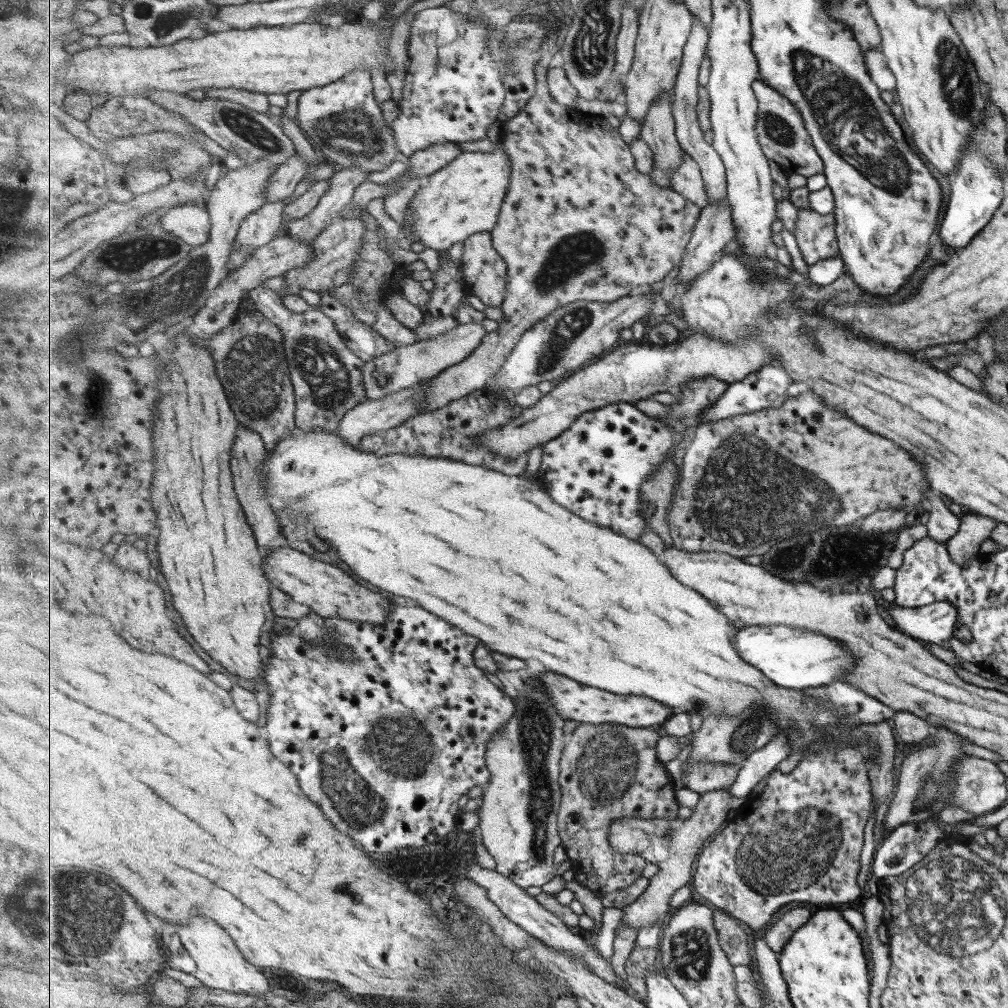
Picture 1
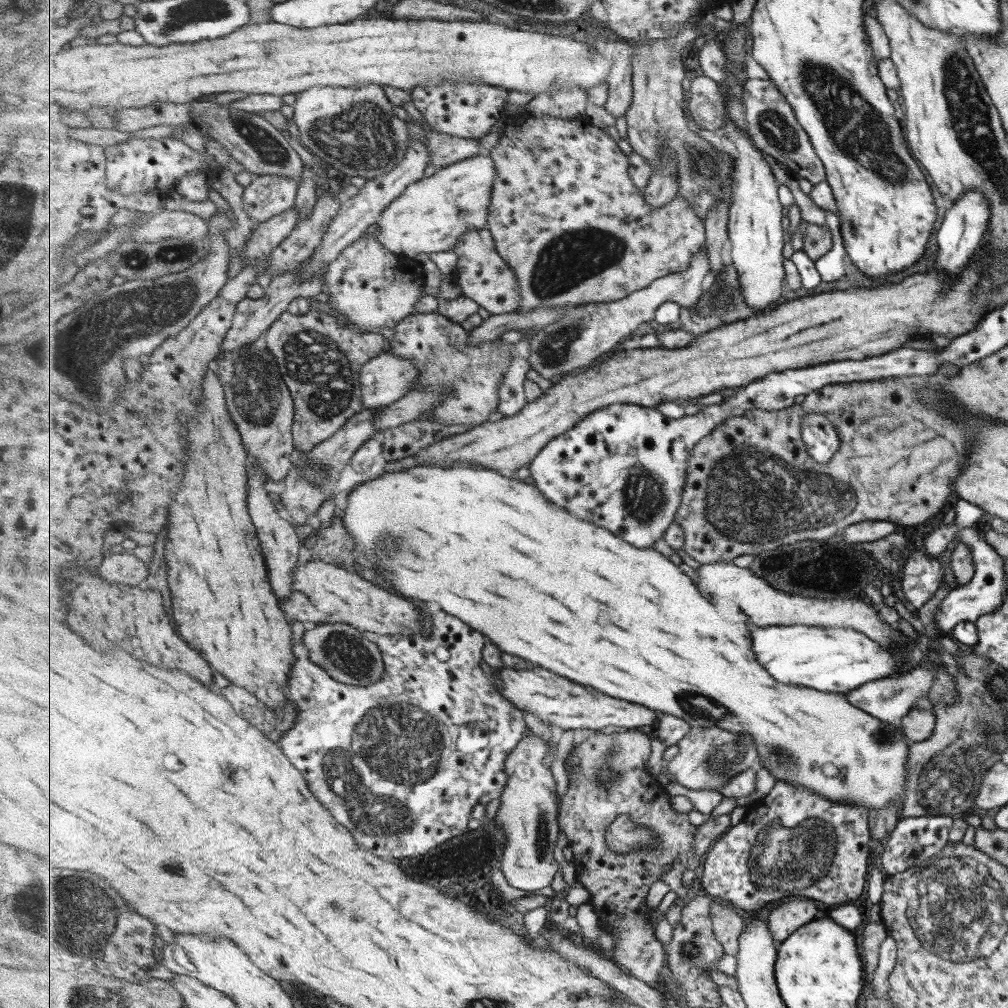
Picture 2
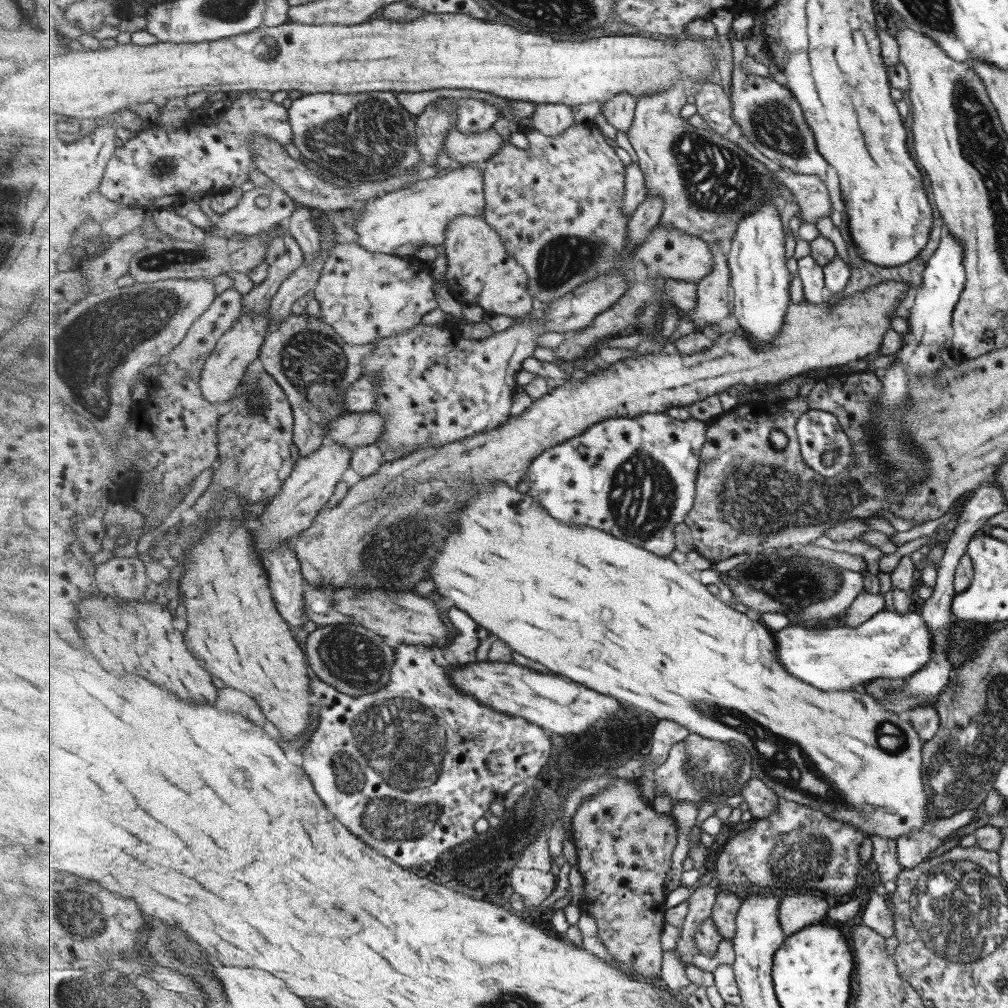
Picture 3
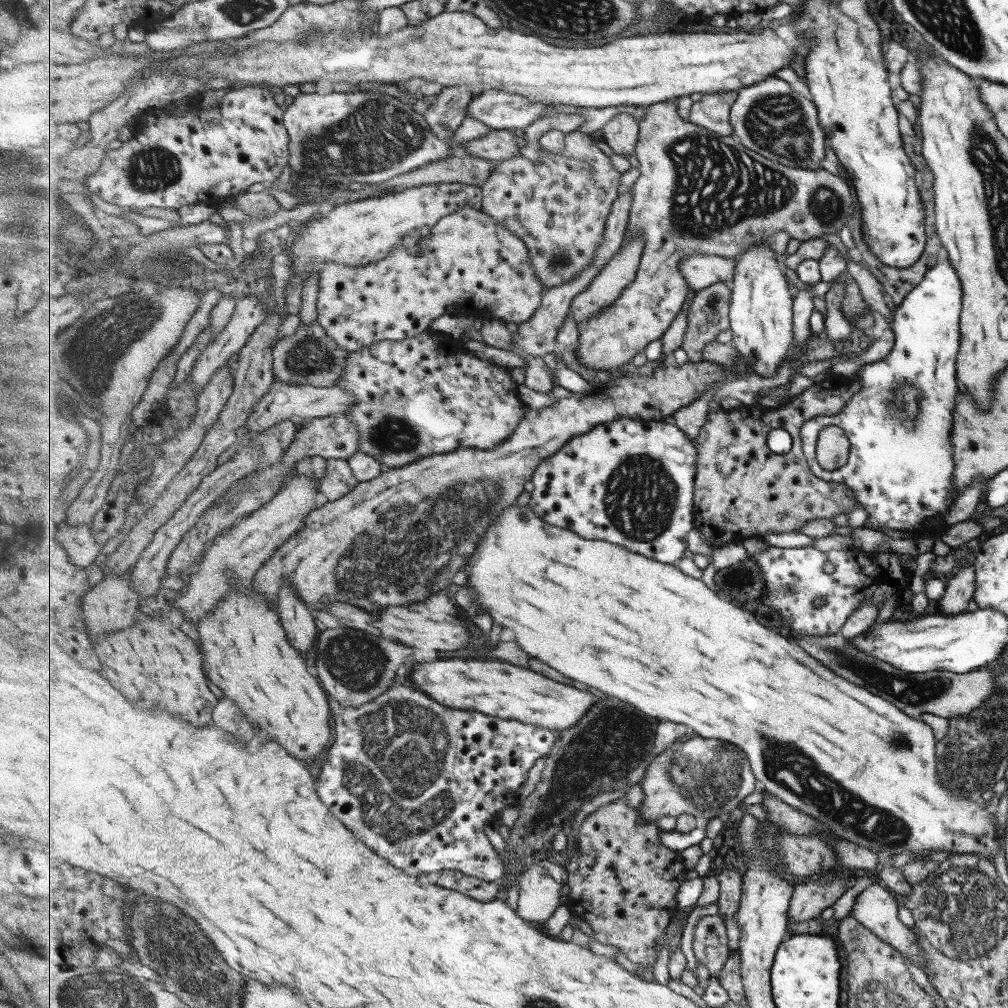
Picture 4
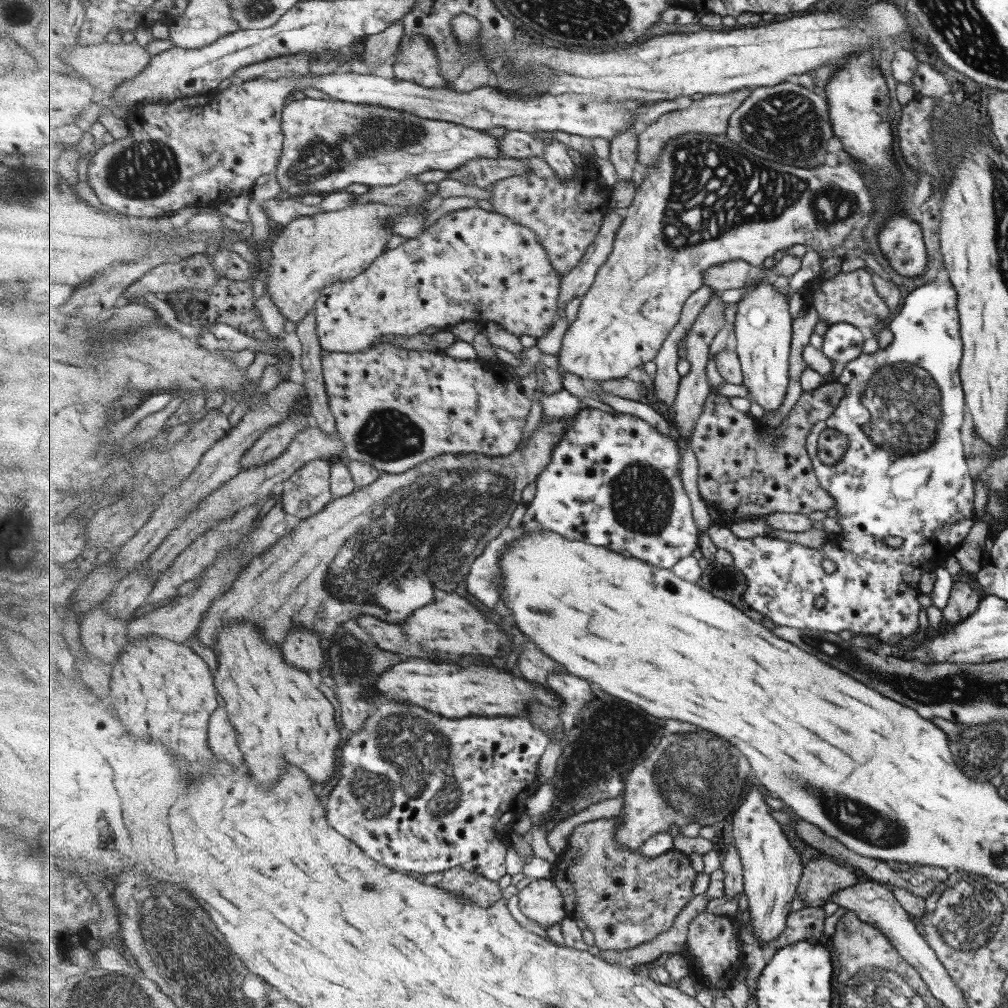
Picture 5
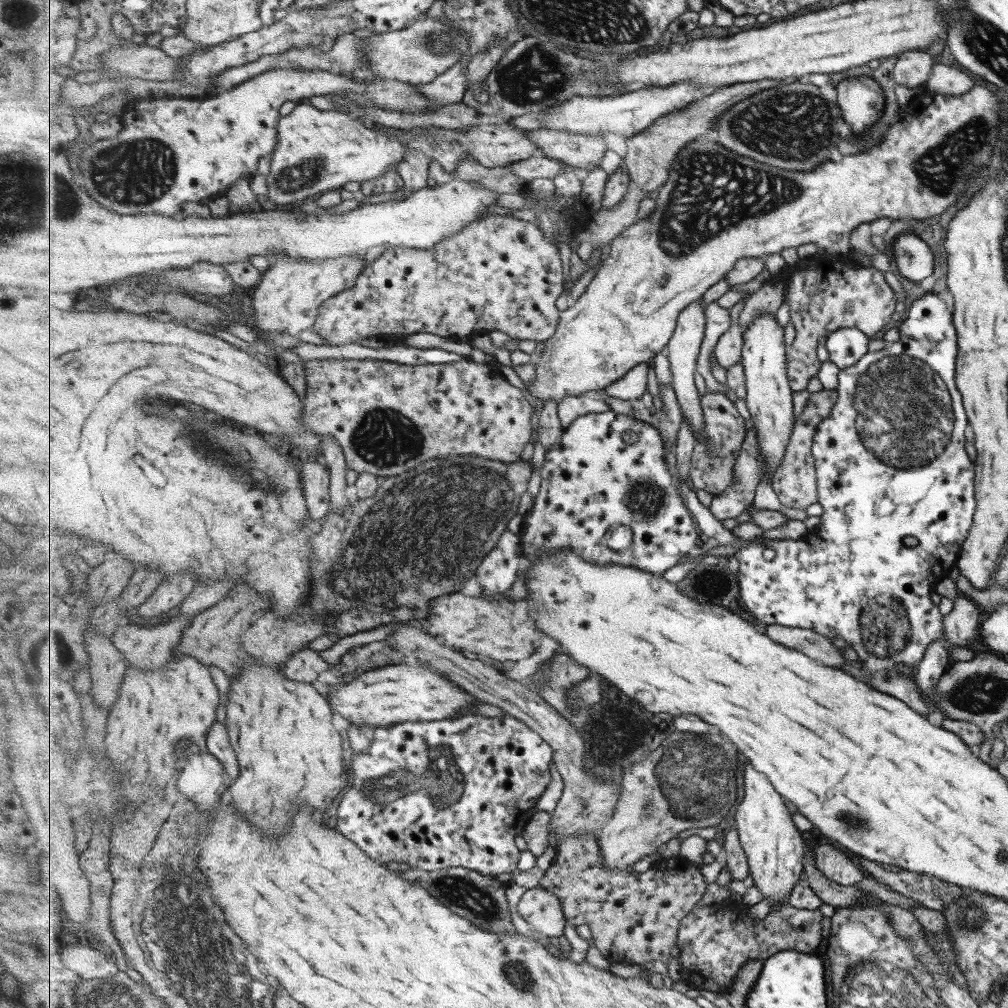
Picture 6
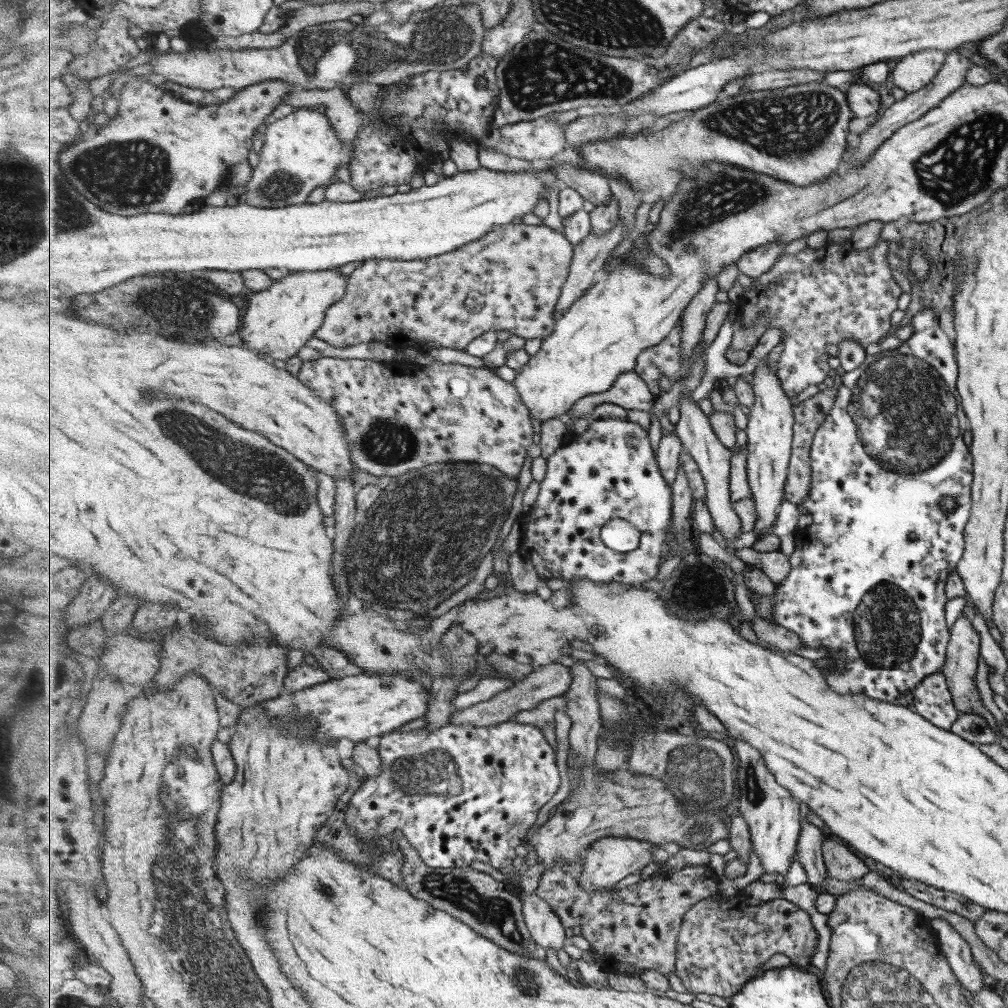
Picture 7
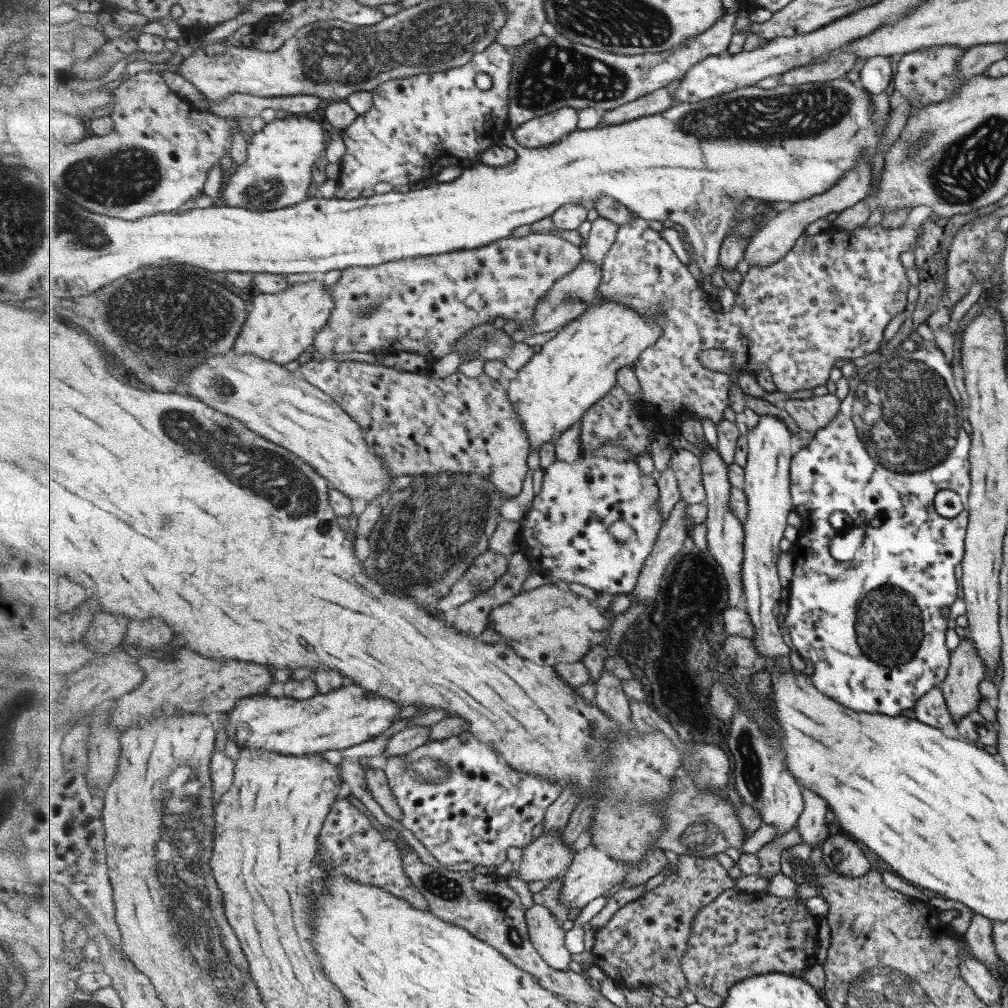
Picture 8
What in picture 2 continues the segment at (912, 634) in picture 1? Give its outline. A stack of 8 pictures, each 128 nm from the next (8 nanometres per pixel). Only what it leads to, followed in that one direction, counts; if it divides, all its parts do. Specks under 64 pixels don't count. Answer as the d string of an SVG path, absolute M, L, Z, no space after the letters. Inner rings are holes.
M939 520L937 526L933 528L924 540L925 552L929 556L936 556L945 550L947 543L951 539L958 540L969 546L971 550L971 560L973 561L973 574L964 585L959 585L951 589L951 592L941 600L940 608L934 617L934 624L938 625L938 630L942 634L949 636L951 630L961 622L975 623L983 614L990 614L992 611L999 611L1000 605L1003 605L1003 596L1005 596L1005 586L1007 581L1003 580L1003 557L995 553L991 545L983 537L979 537L975 528L959 528L955 522L944 525Z

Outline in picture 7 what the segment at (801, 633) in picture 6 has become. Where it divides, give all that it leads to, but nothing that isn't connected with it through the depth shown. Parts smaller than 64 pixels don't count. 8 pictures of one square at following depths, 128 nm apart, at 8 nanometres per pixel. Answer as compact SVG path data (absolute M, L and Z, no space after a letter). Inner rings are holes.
M755 616L752 620L752 628L760 642L777 650L793 653L797 649L806 648L795 632L782 625L773 624Z

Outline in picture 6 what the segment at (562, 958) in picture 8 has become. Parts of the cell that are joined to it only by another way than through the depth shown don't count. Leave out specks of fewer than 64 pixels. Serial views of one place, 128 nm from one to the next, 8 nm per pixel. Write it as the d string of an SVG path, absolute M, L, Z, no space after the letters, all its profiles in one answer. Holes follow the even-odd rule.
M540 886L522 895L517 911L535 934L548 938L561 938L565 934L565 924L568 921L559 896Z

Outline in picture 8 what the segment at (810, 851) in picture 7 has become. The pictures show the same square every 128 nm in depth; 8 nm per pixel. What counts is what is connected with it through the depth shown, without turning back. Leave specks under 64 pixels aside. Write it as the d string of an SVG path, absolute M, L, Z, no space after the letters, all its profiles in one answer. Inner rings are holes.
M803 789L805 798L805 808L799 820L797 820L797 830L801 831L803 842L815 847L820 840L825 840L831 826L825 823L827 814L827 803L819 797L815 791Z

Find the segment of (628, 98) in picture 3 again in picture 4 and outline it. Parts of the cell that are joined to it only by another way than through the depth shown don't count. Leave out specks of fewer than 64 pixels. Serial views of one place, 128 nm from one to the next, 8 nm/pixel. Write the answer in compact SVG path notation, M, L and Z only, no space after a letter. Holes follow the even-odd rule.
M626 112L617 114L611 122L603 128L606 144L614 154L627 159L627 156L635 155L640 138L640 124L635 118Z

